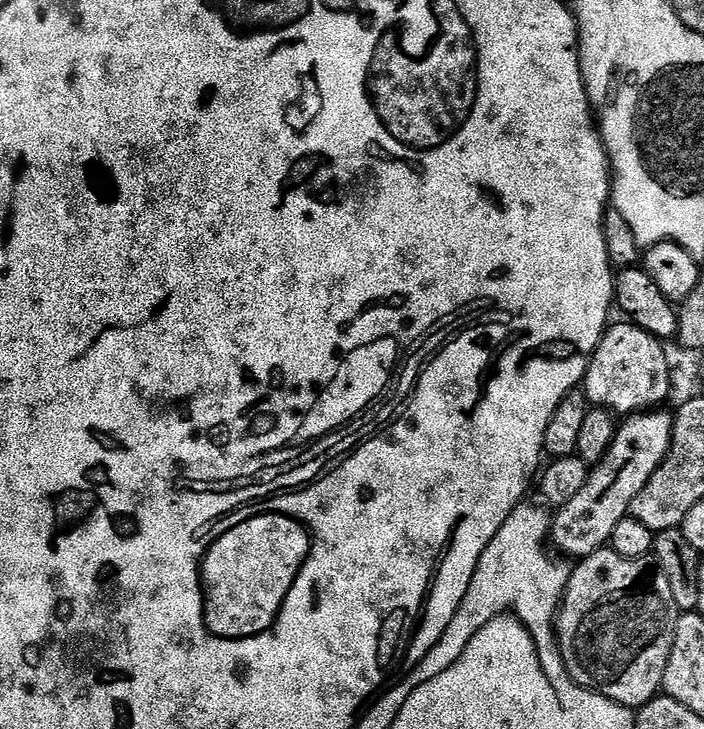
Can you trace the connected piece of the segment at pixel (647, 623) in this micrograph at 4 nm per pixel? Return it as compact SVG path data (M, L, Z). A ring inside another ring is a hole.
M605 546L599 552L583 557L573 567L564 592L564 603L556 618L556 639L564 665L573 680L583 681L587 687L622 706L639 710L656 699L663 689L666 662L674 646L674 630L681 614L670 590L670 578L666 578L655 562L648 558L622 558L622 554Z

